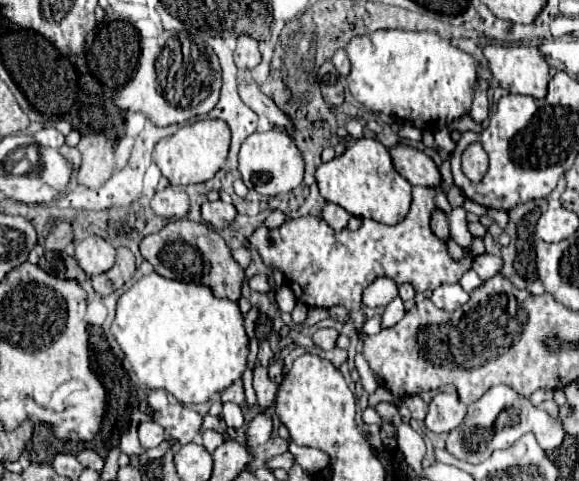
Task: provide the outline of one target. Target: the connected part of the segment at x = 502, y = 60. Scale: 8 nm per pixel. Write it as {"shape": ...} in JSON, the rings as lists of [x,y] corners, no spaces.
{"shape":[[[487,45],[483,49],[483,55],[489,61],[489,69],[491,69],[493,77],[509,93],[513,93],[513,95],[529,95],[529,97],[537,97],[537,99],[543,99],[547,95],[547,83],[551,79],[549,65],[541,57],[537,47],[531,47],[531,45],[519,45],[519,47]]]}

